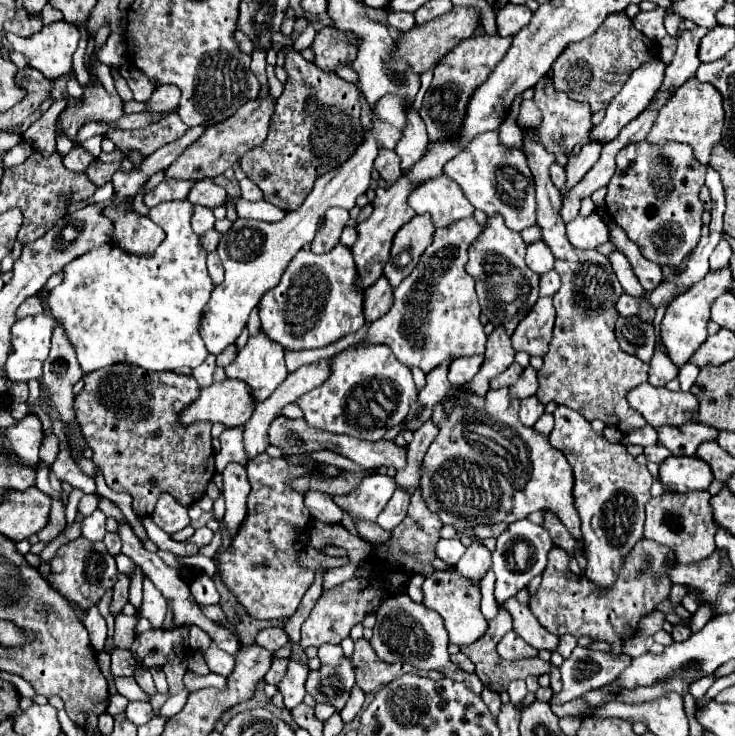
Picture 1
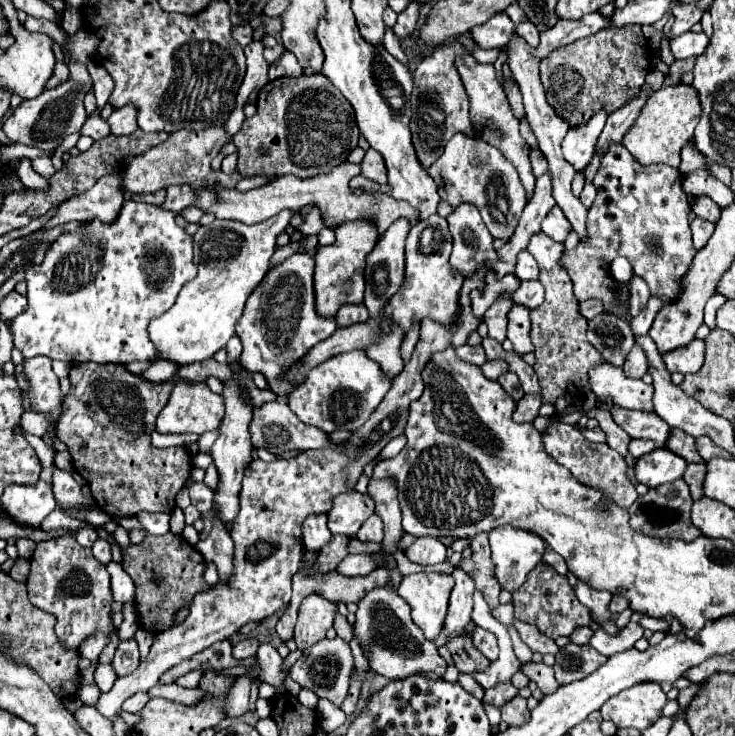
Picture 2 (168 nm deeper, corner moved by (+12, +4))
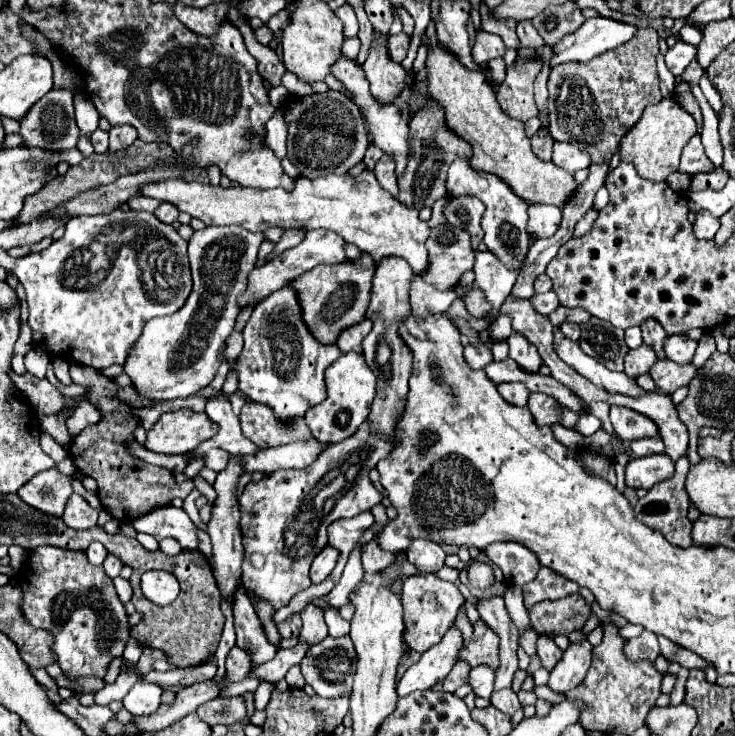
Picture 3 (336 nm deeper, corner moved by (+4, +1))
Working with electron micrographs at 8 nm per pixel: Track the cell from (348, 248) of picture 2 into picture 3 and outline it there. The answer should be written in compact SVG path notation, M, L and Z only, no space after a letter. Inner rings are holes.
M362 254L360 260L346 260L344 264L322 264L308 270L304 276L292 282L292 288L298 296L302 320L310 334L320 344L334 344L338 334L344 328L350 328L364 320L366 308L370 302L370 286L374 276L374 260L368 254Z

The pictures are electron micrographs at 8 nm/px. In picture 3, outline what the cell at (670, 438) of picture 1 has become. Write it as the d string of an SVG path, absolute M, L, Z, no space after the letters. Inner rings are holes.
M610 406L610 420L614 426L614 434L620 440L640 440L648 436L656 436L656 424L648 420L646 416L640 416L638 412L620 408L620 406Z

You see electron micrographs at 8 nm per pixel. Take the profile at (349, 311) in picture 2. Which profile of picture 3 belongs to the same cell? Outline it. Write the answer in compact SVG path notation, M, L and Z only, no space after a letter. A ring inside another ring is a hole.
M366 318L360 324L340 332L336 346L340 348L340 352L356 352L356 354L360 354L362 352L362 340L370 330L372 330L372 322Z

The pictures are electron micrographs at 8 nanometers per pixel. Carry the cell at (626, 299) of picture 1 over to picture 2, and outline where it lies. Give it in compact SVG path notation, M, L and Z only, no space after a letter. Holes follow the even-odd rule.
M586 299L584 303L580 303L580 313L588 319L594 319L596 315L600 315L604 309L604 303L600 299Z

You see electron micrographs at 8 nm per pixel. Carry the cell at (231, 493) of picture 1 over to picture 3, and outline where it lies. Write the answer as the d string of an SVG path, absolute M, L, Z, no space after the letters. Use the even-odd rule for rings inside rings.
M240 586L236 590L236 600L234 600L234 628L236 628L236 644L238 648L246 650L250 654L250 670L254 666L260 666L268 660L274 658L276 654L276 646L268 642L262 624L248 600L248 596L244 594L244 586Z

